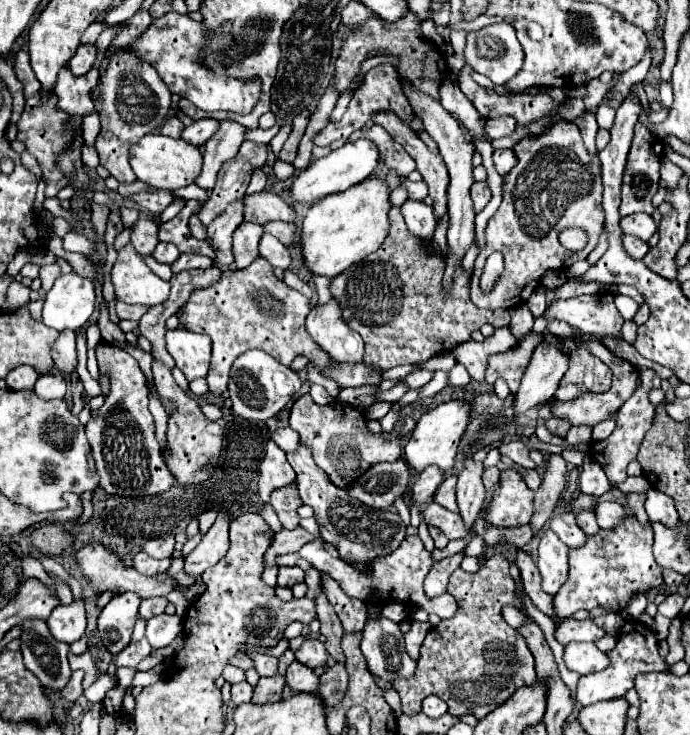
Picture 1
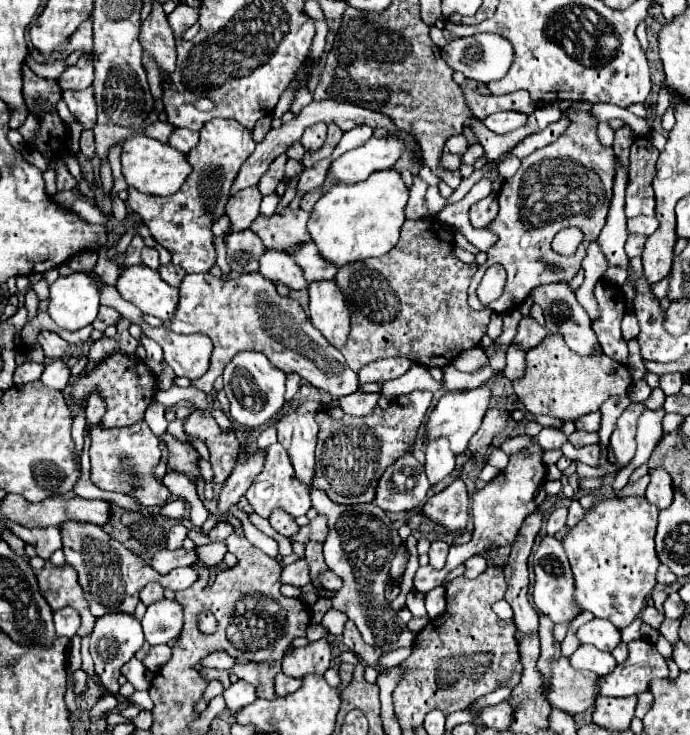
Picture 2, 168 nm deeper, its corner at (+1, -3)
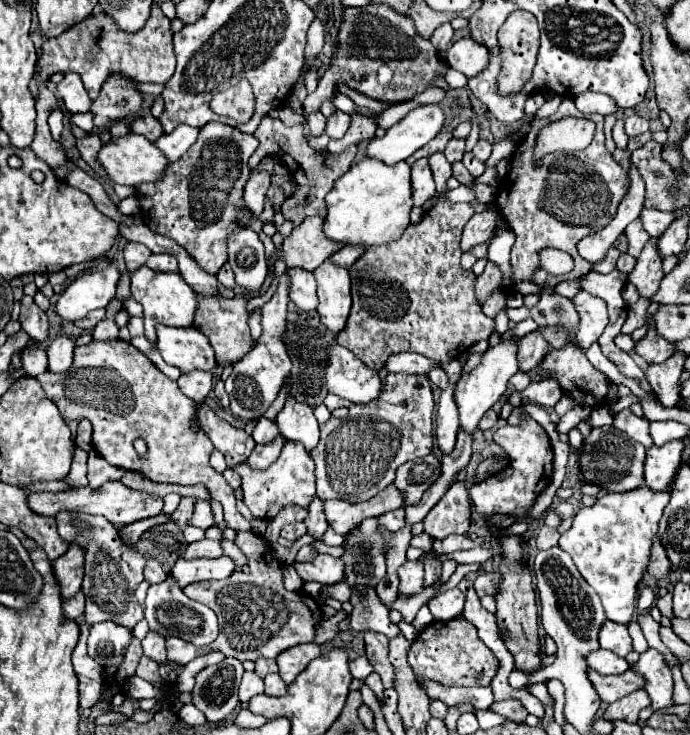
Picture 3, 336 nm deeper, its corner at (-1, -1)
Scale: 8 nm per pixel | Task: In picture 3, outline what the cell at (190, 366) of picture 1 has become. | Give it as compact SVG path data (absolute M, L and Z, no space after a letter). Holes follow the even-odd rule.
M156 326L156 336L162 358L168 364L178 366L182 372L190 372L196 368L212 370L216 366L214 350L208 338L196 328Z

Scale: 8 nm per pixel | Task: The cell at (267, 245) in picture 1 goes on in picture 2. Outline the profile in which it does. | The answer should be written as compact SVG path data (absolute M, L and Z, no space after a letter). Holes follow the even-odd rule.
M266 250L260 256L260 272L272 282L284 282L292 290L302 290L308 286L300 272L300 266L286 252Z

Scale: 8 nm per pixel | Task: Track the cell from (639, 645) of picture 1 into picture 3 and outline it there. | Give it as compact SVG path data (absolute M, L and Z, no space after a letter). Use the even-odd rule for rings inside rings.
M648 648L644 654L640 654L640 660L632 666L632 670L638 670L646 678L646 692L652 700L652 710L664 710L670 708L672 702L672 672L666 666L660 652Z

